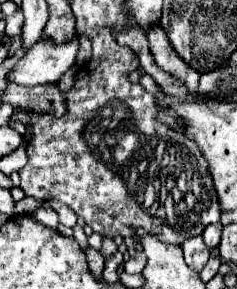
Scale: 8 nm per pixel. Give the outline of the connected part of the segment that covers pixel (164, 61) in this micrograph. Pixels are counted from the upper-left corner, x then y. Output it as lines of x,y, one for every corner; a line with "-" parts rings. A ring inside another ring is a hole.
163,28
151,30
151,32
147,34
147,40
149,40
149,50
151,50
153,58
155,58
155,64
157,64
161,70
165,70
165,72
169,72
171,76
175,76
177,80
181,80
181,82
187,86
189,92
195,92
197,86
199,86
199,74
197,74
191,66
187,66
187,64
175,54
175,50
171,48
171,44
169,44

